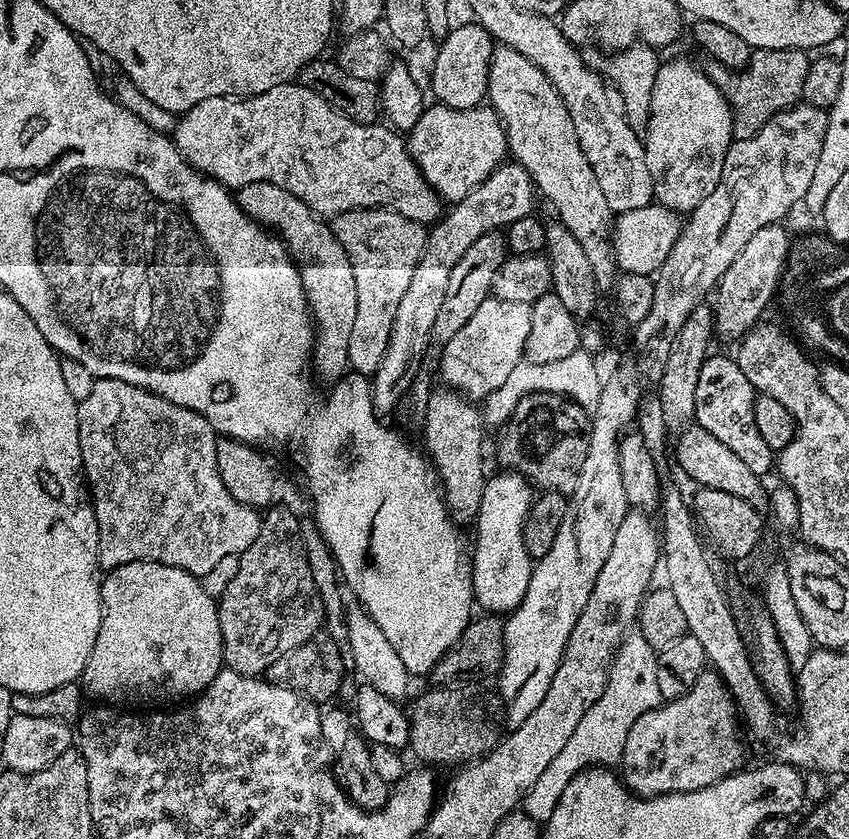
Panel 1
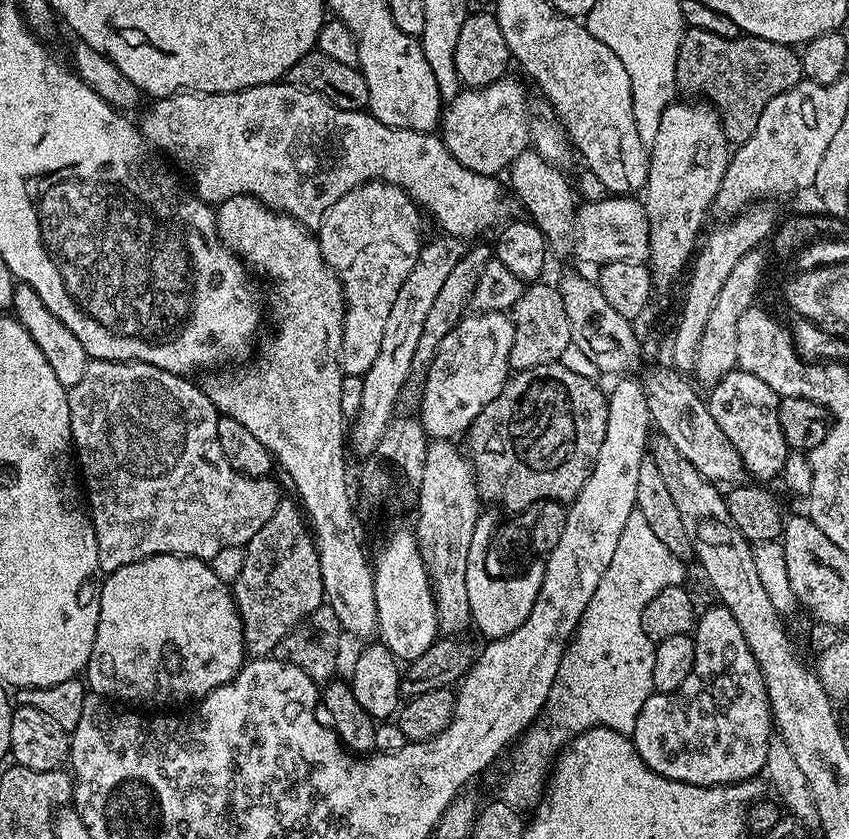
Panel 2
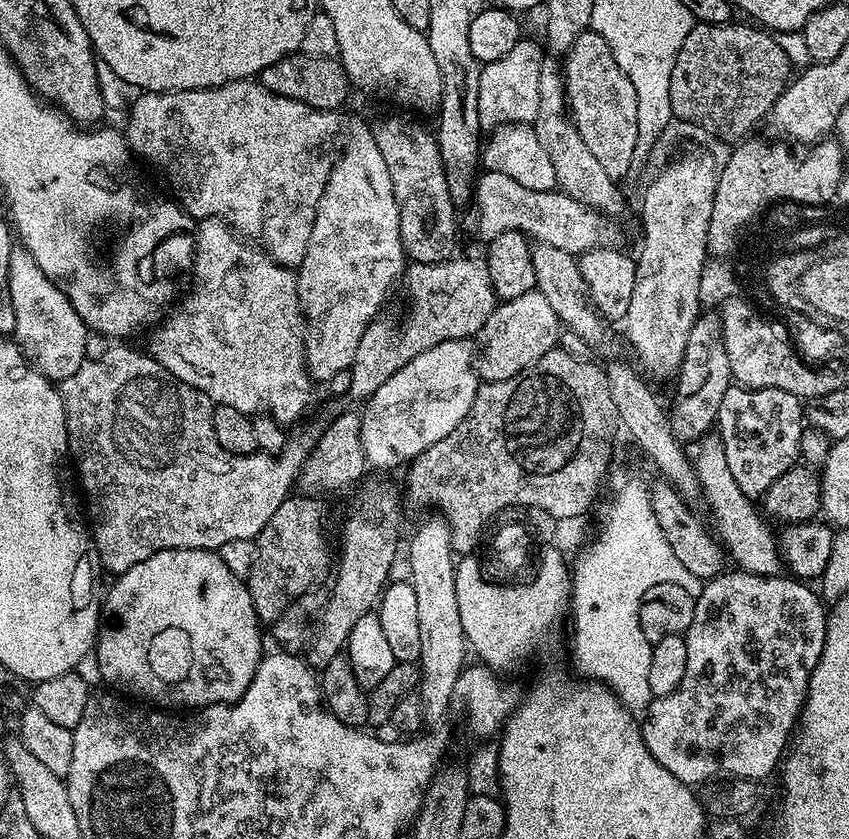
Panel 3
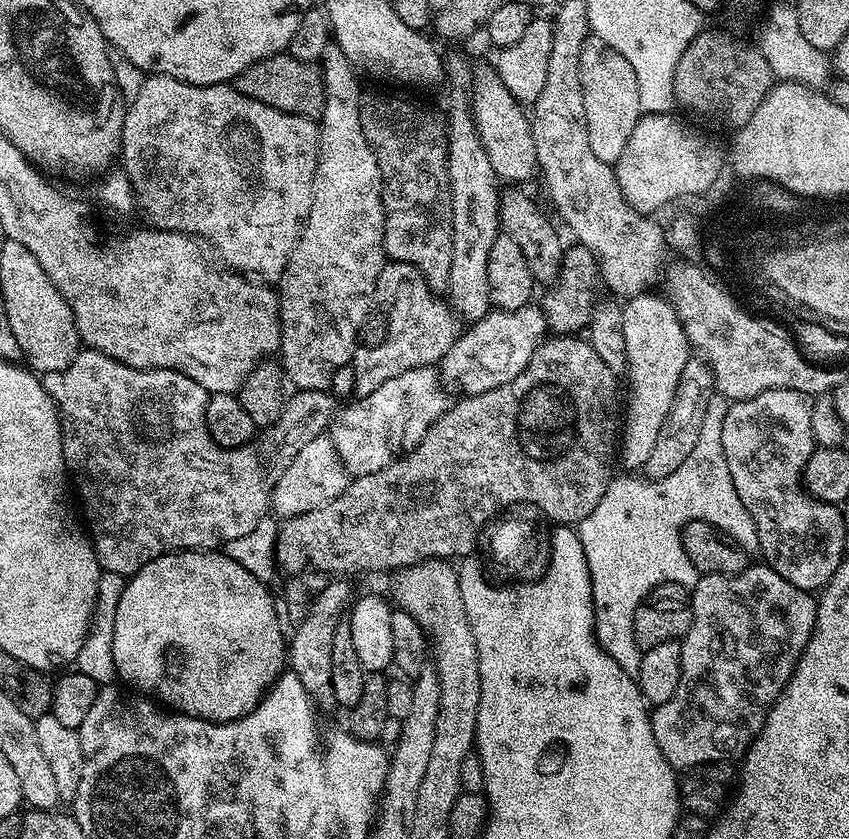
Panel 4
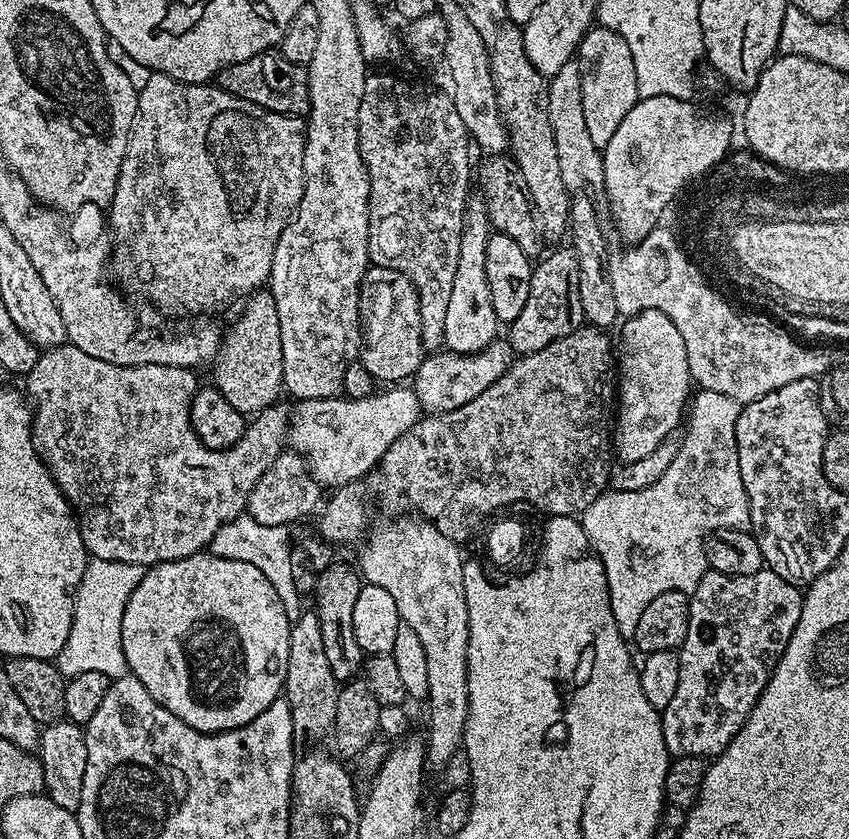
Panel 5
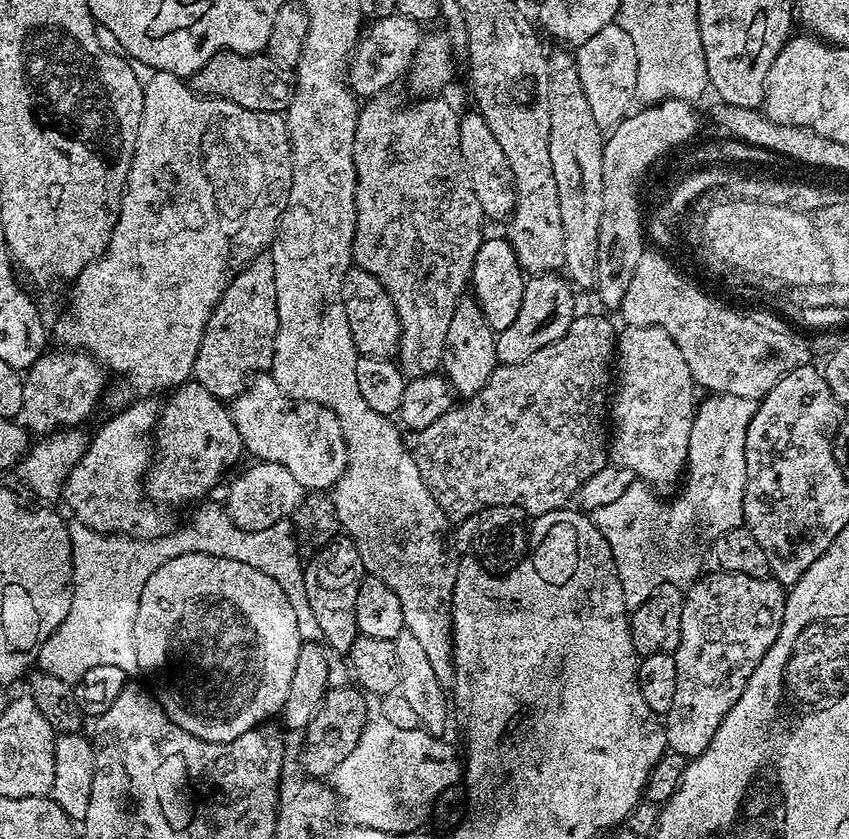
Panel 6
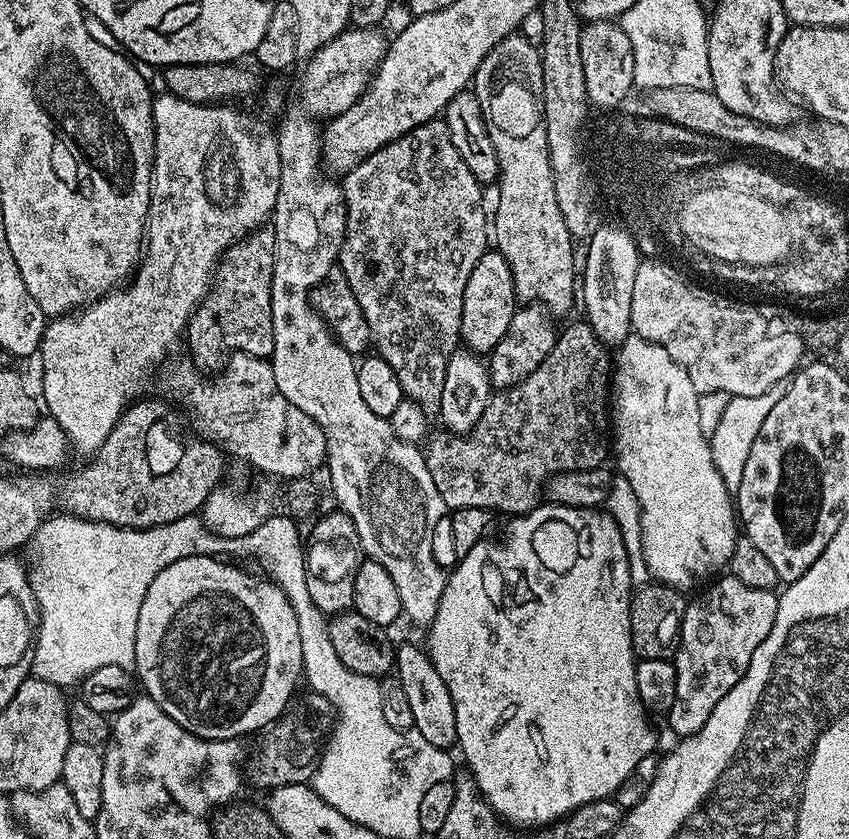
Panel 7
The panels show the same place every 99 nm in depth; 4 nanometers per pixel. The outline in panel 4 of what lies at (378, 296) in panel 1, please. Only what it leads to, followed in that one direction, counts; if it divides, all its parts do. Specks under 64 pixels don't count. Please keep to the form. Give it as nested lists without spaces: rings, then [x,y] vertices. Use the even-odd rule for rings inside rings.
[[[330,46],[326,50],[322,61],[322,71],[324,73],[326,102],[324,103],[322,114],[318,118],[320,149],[318,150],[318,158],[316,159],[314,194],[310,202],[308,216],[304,220],[303,228],[300,229],[300,241],[296,243],[296,248],[288,259],[288,265],[284,267],[284,272],[280,275],[278,281],[278,295],[280,298],[280,351],[278,356],[282,361],[282,371],[285,377],[291,383],[293,380],[296,383],[295,387],[297,389],[307,393],[328,390],[331,386],[331,379],[334,378],[334,374],[337,373],[338,368],[353,363],[354,353],[357,351],[356,339],[360,336],[360,327],[363,326],[364,319],[368,316],[368,311],[374,308],[378,274],[384,269],[386,263],[384,254],[384,179],[382,178],[382,170],[378,170],[378,158],[374,158],[374,150],[370,150],[370,146],[366,142],[366,134],[362,134],[362,118],[360,117],[362,89],[360,89],[359,82],[356,81],[358,72],[352,63],[347,60],[346,54],[337,46]]]

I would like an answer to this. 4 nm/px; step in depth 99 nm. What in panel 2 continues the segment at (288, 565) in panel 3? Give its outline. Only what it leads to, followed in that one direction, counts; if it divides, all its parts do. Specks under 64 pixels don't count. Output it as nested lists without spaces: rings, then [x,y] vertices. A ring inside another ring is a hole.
[[[281,499],[270,522],[250,538],[244,548],[242,574],[238,574],[231,585],[244,627],[244,650],[252,658],[271,657],[278,642],[282,642],[282,638],[298,627],[319,604],[325,603],[316,541],[301,505],[292,500]]]

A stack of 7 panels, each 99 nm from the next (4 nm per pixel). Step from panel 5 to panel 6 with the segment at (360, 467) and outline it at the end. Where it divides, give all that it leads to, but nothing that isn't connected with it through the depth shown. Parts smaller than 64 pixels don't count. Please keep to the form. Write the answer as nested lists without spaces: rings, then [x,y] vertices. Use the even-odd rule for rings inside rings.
[[[270,374],[251,377],[244,391],[231,401],[230,411],[238,434],[242,434],[244,451],[266,464],[281,464],[294,474],[306,490],[331,490],[348,465],[348,451],[338,426],[338,418],[321,404],[293,400],[274,382]]]

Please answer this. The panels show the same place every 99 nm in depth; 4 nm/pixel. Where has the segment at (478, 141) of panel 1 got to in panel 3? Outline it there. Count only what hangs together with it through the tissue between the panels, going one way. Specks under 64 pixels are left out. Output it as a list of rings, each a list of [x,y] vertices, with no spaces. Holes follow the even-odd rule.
[[[522,38],[502,58],[483,65],[478,78],[478,118],[484,130],[504,124],[531,125],[538,114],[538,82],[540,81],[540,48],[534,41]]]

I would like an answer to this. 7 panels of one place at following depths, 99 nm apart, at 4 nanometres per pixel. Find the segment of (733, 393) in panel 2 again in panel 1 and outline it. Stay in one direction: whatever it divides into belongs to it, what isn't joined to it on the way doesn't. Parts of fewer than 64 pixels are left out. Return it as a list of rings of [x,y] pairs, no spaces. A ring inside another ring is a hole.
[[[709,355],[702,366],[702,374],[698,374],[694,420],[727,449],[738,454],[754,474],[764,478],[771,468],[773,471],[774,449],[766,446],[766,438],[758,434],[758,426],[754,422],[754,402],[757,395],[756,387],[750,382],[750,378],[746,378],[746,374],[742,374],[731,355]]]

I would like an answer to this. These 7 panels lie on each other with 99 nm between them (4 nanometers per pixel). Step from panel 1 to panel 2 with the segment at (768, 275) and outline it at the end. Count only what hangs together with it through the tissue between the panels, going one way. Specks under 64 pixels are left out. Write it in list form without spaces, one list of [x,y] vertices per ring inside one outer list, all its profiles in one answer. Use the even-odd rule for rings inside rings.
[[[753,250],[738,258],[734,270],[730,270],[726,283],[718,293],[718,299],[710,309],[710,318],[702,329],[702,342],[698,342],[698,358],[694,358],[692,372],[705,386],[717,384],[723,376],[737,367],[738,358],[738,318],[757,303],[760,279],[764,276],[763,251]]]

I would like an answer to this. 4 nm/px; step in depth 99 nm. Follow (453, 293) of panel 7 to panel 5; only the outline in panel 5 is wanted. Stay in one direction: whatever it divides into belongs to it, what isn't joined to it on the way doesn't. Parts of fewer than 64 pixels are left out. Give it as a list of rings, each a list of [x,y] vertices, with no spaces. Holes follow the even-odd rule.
[[[370,74],[366,78],[366,86],[362,94],[362,106],[358,110],[358,142],[360,143],[360,153],[364,159],[364,165],[368,171],[370,178],[370,238],[368,239],[368,259],[377,268],[389,268],[390,270],[398,270],[402,274],[406,274],[406,278],[410,278],[410,282],[414,286],[414,290],[418,294],[418,302],[420,303],[420,313],[422,314],[422,342],[424,343],[425,353],[435,354],[444,348],[444,331],[446,330],[446,310],[450,303],[450,294],[454,283],[454,273],[458,267],[458,242],[462,242],[462,222],[464,221],[464,211],[468,205],[468,197],[470,189],[468,189],[468,144],[470,148],[470,137],[466,126],[462,126],[462,117],[458,114],[458,106],[454,106],[451,95],[447,91],[439,92],[436,88],[427,88],[424,84],[411,84],[408,80],[399,80],[396,76],[376,76]]]

